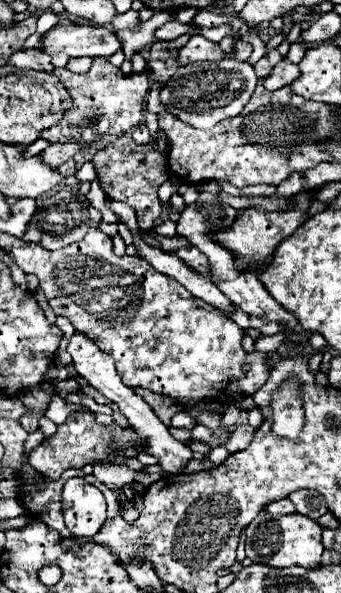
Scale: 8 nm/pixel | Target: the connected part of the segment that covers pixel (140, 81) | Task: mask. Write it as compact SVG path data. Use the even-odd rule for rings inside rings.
M94 60L88 74L74 74L66 68L54 68L60 82L66 86L72 98L72 108L66 110L64 118L46 128L40 138L54 142L80 142L80 144L96 144L108 134L124 134L144 122L146 110L146 94L150 90L148 72L142 74L122 74L120 68L112 66L108 60Z

